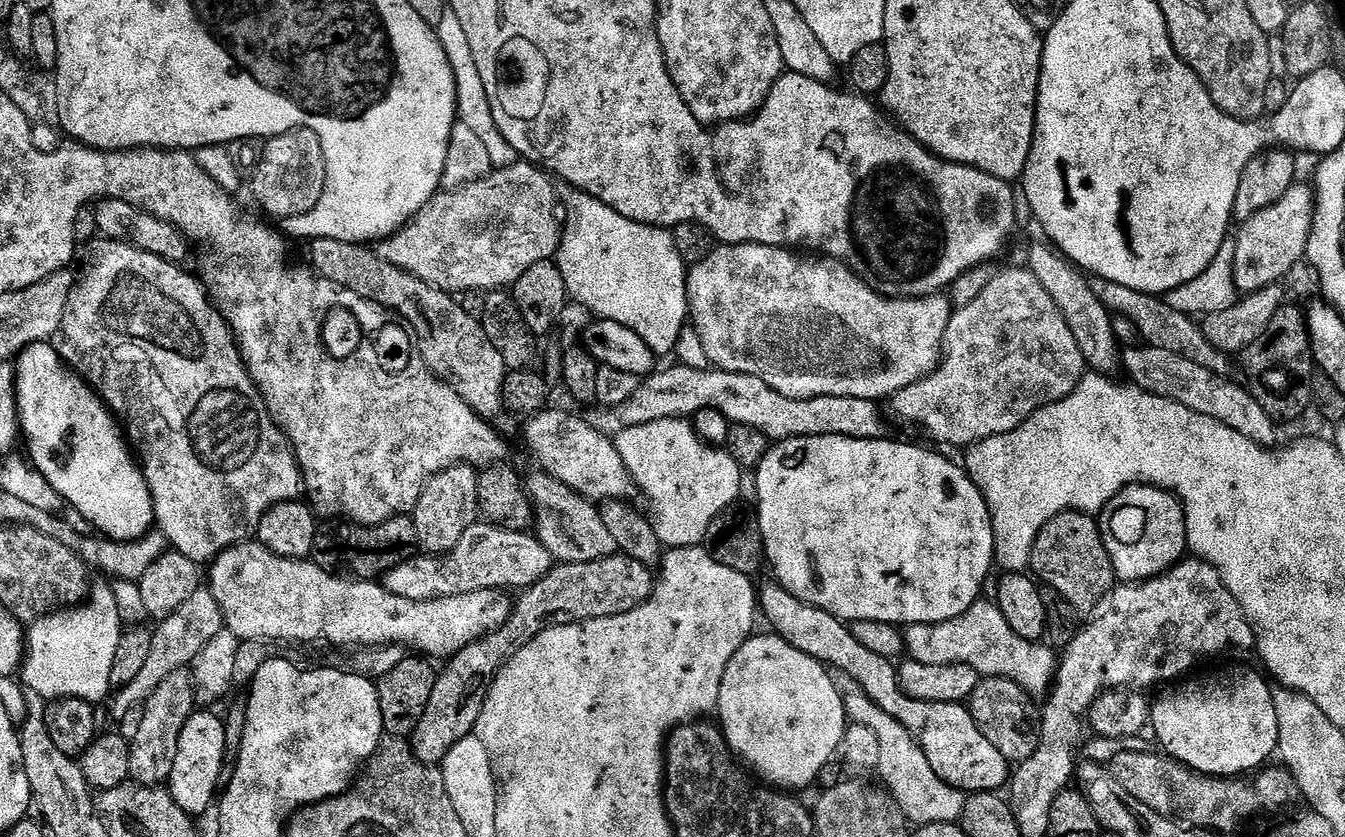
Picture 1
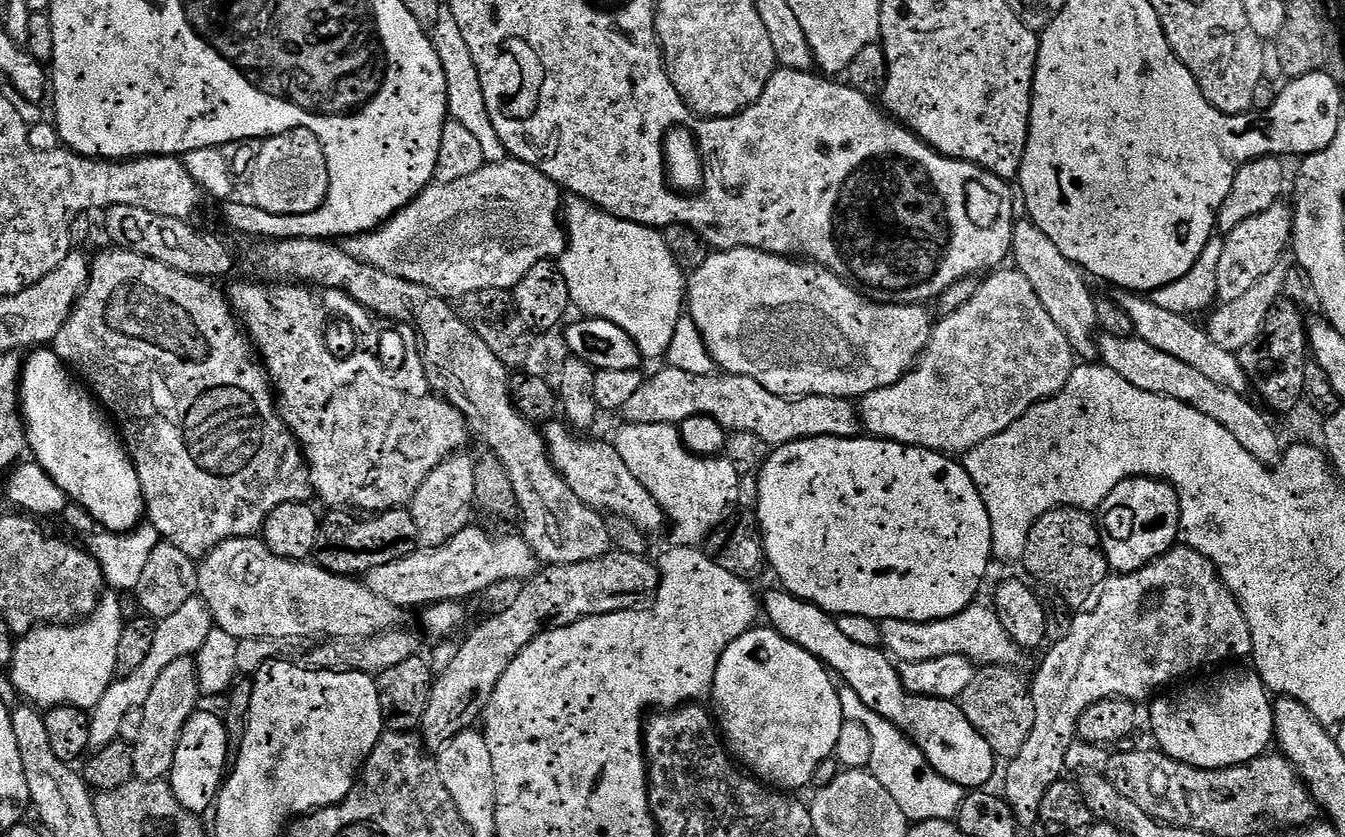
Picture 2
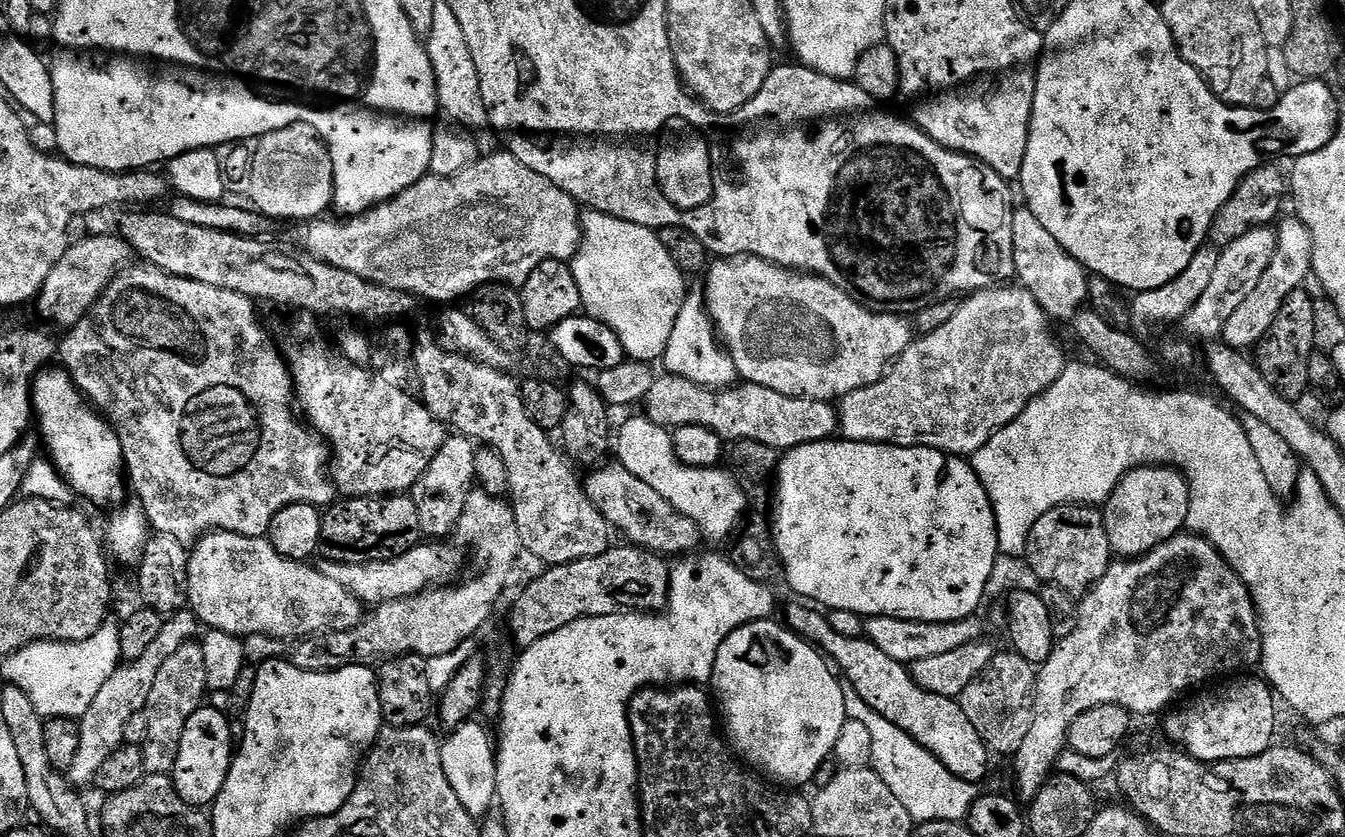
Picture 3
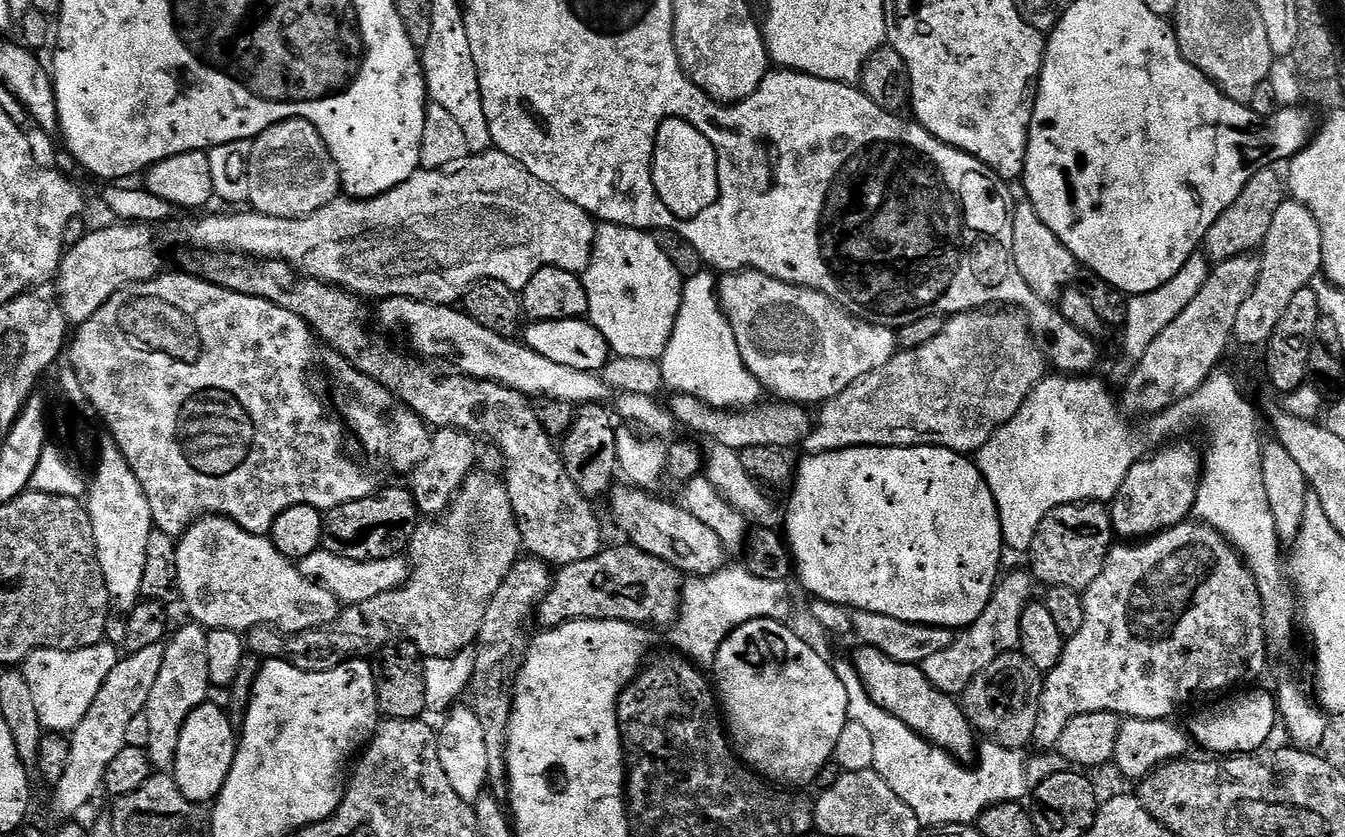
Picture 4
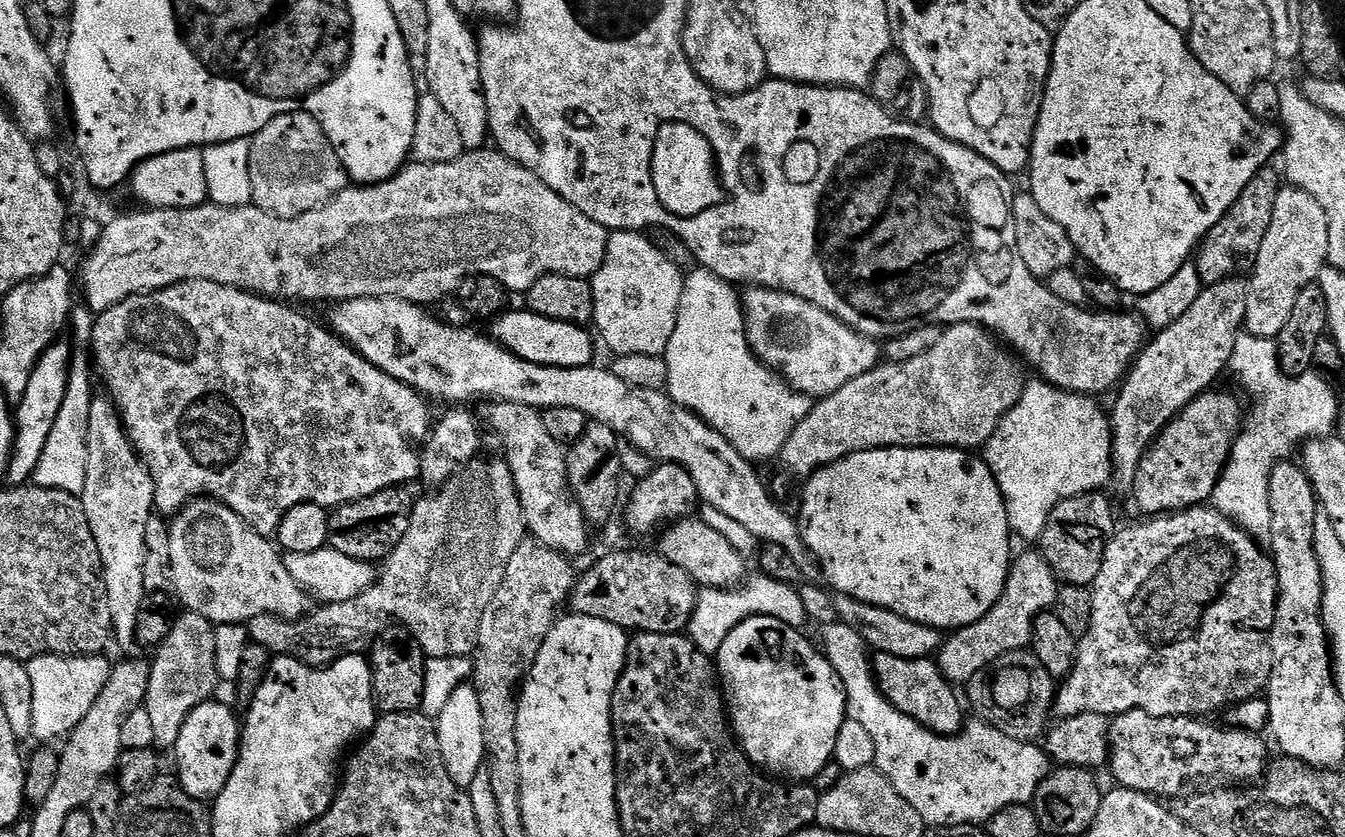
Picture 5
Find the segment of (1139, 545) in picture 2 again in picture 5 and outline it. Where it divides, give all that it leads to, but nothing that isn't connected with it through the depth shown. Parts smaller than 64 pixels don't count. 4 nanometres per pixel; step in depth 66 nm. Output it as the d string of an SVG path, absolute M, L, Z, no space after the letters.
M1206 391L1190 401L1183 412L1156 437L1154 450L1147 453L1147 462L1140 465L1130 489L1132 504L1140 511L1141 517L1151 518L1169 512L1180 512L1183 508L1194 508L1211 499L1212 491L1227 463L1232 441L1236 439L1242 424L1242 408L1240 412L1239 402L1228 392L1216 391Z

